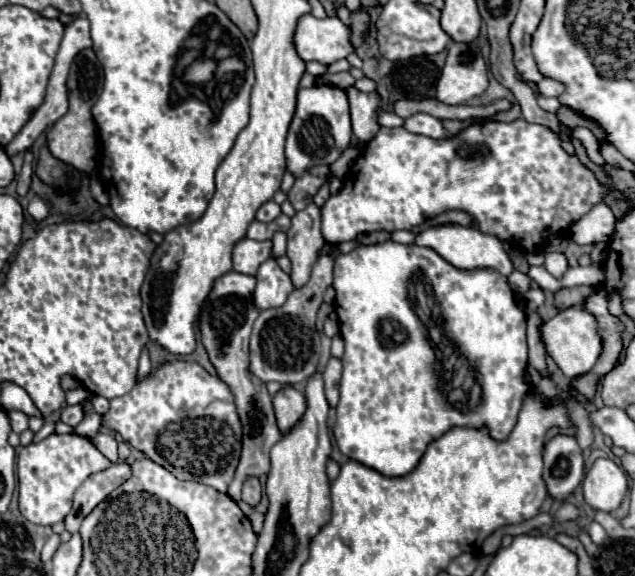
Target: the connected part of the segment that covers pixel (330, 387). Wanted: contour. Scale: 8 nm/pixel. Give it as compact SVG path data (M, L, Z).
M332 357L324 369L324 391L330 407L336 407L338 403L338 387L340 387L340 377L342 377L342 363L340 359Z

